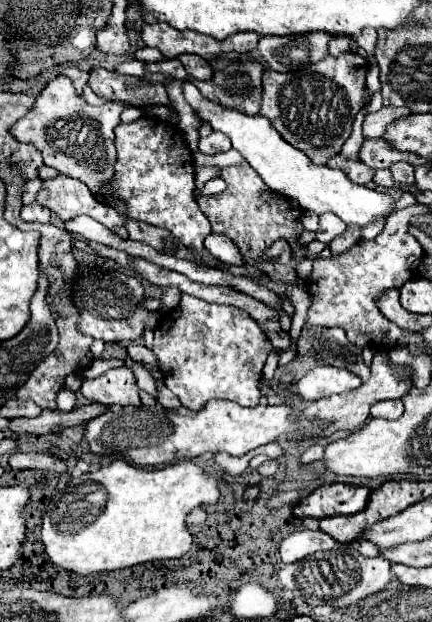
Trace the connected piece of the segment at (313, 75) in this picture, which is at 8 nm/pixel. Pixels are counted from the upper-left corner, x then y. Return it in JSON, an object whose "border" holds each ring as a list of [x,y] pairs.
{"border":[[[359,54],[327,56],[319,64],[297,72],[265,70],[263,74],[263,104],[261,112],[283,139],[303,150],[315,164],[327,164],[329,158],[341,152],[341,146],[351,136],[355,114],[365,106],[363,92],[369,62]]]}

